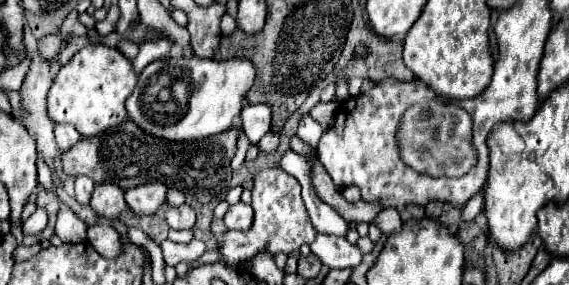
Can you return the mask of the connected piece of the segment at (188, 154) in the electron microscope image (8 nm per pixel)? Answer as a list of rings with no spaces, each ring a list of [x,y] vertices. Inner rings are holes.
[[[133,121],[109,129],[103,135],[81,139],[63,157],[63,171],[67,175],[87,175],[95,183],[113,183],[127,191],[131,187],[163,181],[169,189],[183,191],[199,203],[209,203],[221,197],[231,181],[231,159],[237,153],[239,129],[229,129],[219,135],[201,141],[167,141],[155,135],[147,135]]]

